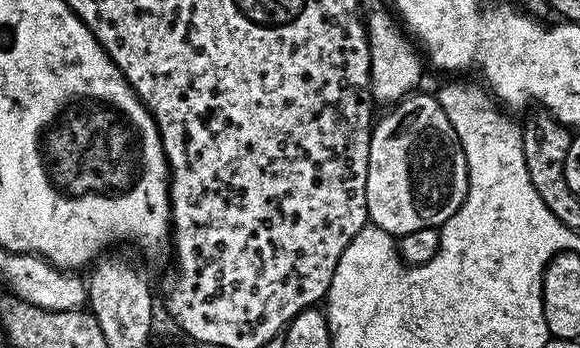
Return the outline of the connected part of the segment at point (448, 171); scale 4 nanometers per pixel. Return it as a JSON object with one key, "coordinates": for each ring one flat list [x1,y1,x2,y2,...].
{"coordinates":[[416,91,398,102,383,118,374,122,369,143,369,175,365,179,365,203,370,224,396,238,421,227,442,227,465,203,469,191,469,175,465,151,453,131,453,123,439,105,438,96]]}

